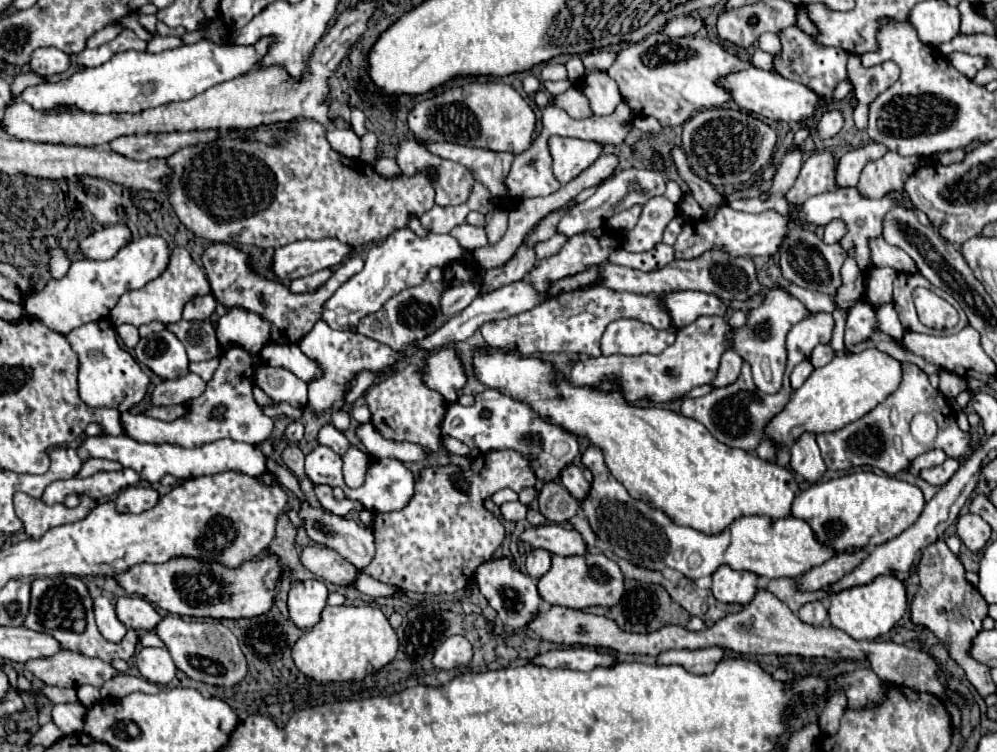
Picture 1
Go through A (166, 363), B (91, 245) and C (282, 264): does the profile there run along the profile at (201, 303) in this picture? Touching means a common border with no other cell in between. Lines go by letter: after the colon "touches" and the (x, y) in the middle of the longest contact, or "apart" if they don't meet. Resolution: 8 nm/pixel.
A: apart
B: apart
C: apart

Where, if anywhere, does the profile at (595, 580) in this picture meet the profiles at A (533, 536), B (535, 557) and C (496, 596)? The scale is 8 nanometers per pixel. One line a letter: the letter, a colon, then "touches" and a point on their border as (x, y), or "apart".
A: touches (570, 555)
B: touches (547, 569)
C: touches (539, 593)

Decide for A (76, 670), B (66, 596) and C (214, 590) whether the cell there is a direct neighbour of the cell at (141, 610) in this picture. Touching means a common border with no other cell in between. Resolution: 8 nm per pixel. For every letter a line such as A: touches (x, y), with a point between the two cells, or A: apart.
A: apart
B: touches (135, 630)
C: touches (143, 598)

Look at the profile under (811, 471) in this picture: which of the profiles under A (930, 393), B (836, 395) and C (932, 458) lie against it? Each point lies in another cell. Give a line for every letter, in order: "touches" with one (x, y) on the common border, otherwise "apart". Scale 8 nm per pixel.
A: touches (820, 452)
B: touches (801, 434)
C: apart

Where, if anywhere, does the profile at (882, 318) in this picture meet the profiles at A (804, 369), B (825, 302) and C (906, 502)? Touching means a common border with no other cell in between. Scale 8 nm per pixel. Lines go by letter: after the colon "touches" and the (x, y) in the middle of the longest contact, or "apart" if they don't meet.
A: apart
B: apart
C: apart

